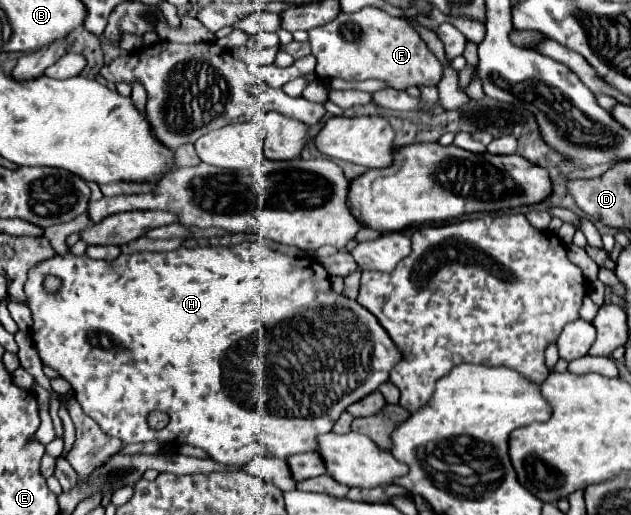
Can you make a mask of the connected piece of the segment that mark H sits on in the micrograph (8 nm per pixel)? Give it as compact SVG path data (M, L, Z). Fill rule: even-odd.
M243 242L237 246L203 246L203 248L177 248L173 252L139 252L139 254L119 254L115 260L93 260L89 256L73 256L67 252L65 256L51 256L31 268L29 278L25 282L27 304L33 312L33 342L41 360L53 366L73 388L75 398L79 400L83 412L93 418L101 430L109 436L123 440L125 444L133 442L149 442L161 440L173 446L191 444L203 448L213 460L219 464L247 464L253 456L277 456L287 458L299 452L311 452L317 448L315 438L319 434L331 432L335 420L345 408L363 396L377 390L383 382L389 380L391 368L397 360L403 360L403 352L395 348L395 342L387 336L377 318L365 310L355 300L345 298L343 294L335 294L329 284L329 274L315 258L293 258L281 252L267 248L261 242ZM45 276L57 276L61 286L57 292L47 292L43 282ZM153 410L161 410L169 414L169 424L163 430L151 430L147 426L147 414Z

